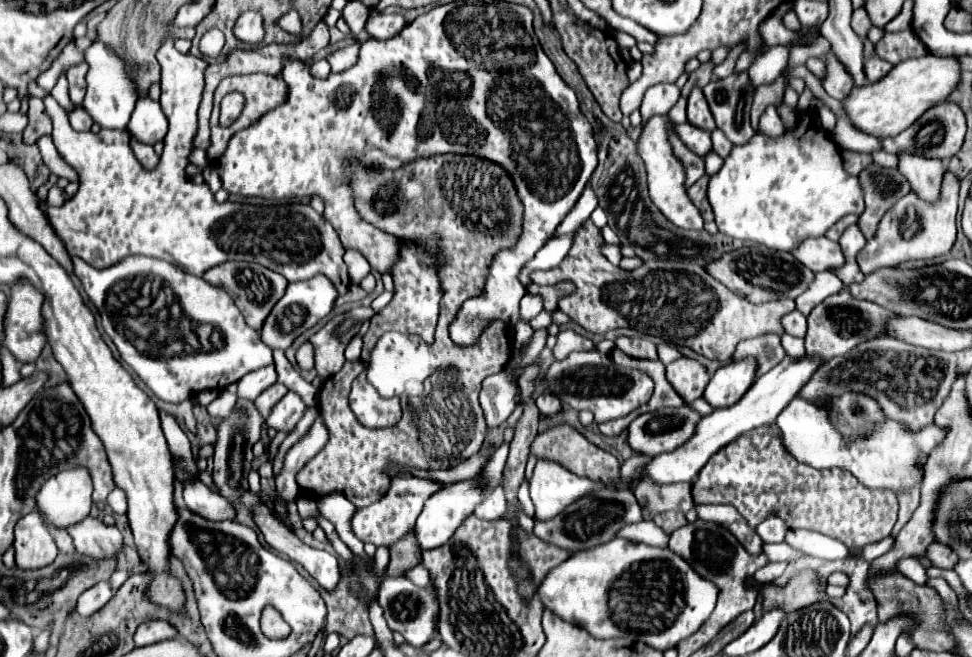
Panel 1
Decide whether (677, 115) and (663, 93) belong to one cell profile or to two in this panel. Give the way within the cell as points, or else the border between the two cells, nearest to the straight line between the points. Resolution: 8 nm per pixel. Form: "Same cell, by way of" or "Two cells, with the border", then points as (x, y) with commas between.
Two cells, with the border (668, 115), (670, 110), (678, 102), (681, 96)

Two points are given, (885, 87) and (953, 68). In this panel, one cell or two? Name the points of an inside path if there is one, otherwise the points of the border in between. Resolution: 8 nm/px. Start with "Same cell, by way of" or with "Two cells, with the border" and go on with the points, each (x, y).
Same cell, by way of (919, 81)

